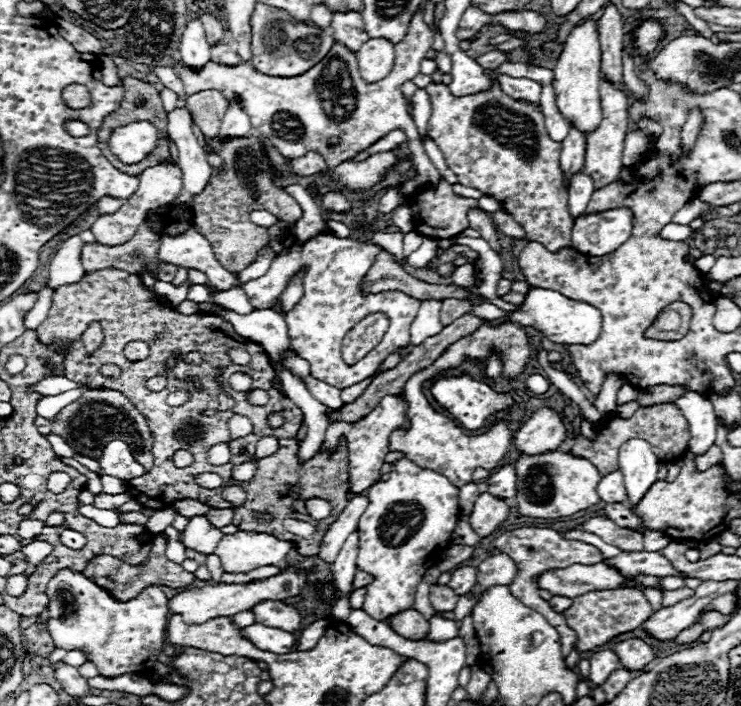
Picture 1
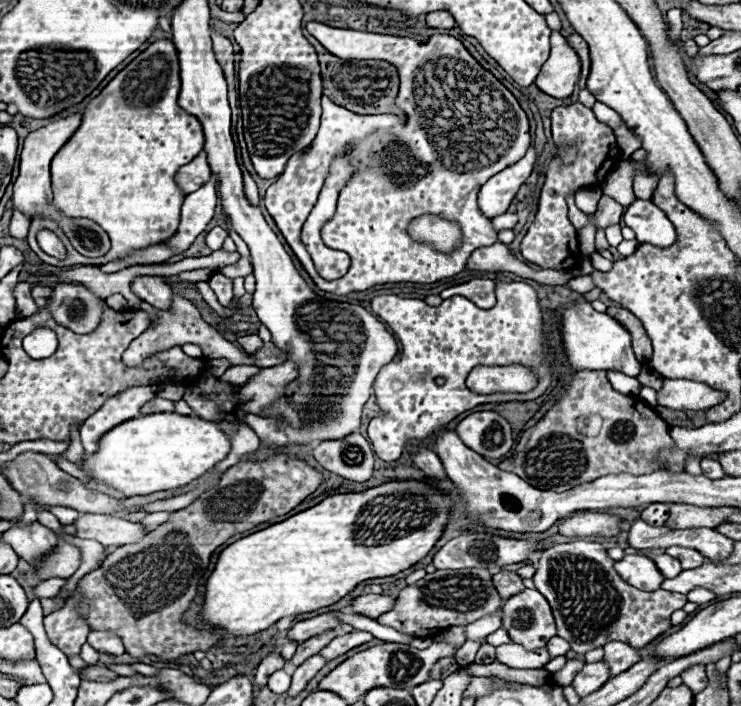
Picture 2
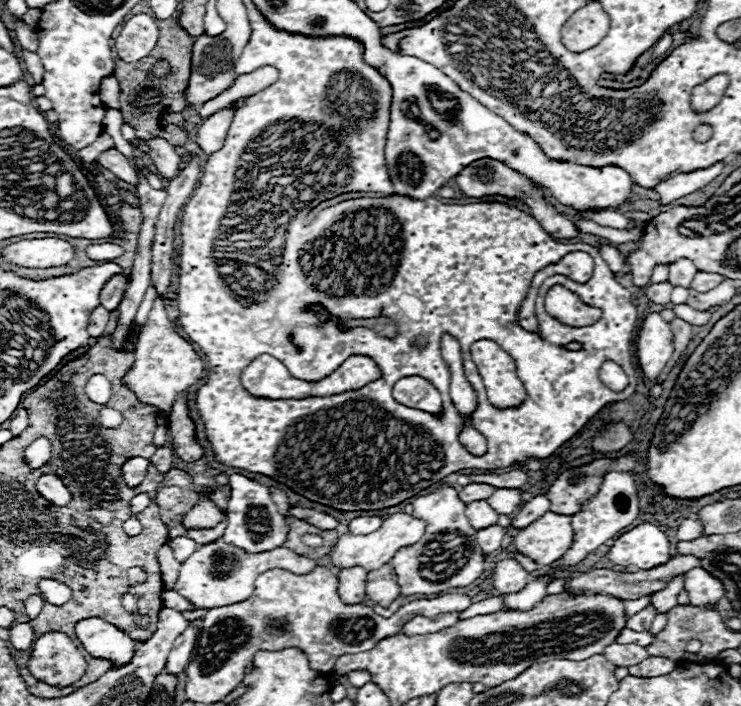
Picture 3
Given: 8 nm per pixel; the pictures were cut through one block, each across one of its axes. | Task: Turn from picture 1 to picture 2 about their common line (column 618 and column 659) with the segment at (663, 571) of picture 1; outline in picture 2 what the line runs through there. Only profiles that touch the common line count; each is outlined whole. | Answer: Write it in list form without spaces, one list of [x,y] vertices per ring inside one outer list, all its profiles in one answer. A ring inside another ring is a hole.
[[[652,554],[650,558],[654,560],[654,564],[658,566],[658,570],[662,572],[664,578],[674,578],[674,576],[678,576],[678,572],[682,572],[678,560],[674,560],[672,556],[666,556],[666,554],[658,554],[658,556],[654,556],[654,554]]]

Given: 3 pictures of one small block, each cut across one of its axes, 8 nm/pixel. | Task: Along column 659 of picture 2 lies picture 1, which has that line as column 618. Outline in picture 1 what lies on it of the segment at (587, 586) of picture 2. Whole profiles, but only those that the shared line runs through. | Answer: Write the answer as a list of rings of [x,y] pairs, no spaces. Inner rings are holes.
[[[619,588],[615,590],[597,590],[578,596],[572,600],[572,606],[564,610],[566,624],[576,632],[578,652],[592,652],[598,646],[604,646],[614,636],[624,632],[632,632],[642,626],[652,616],[652,608],[646,596],[634,588]]]

